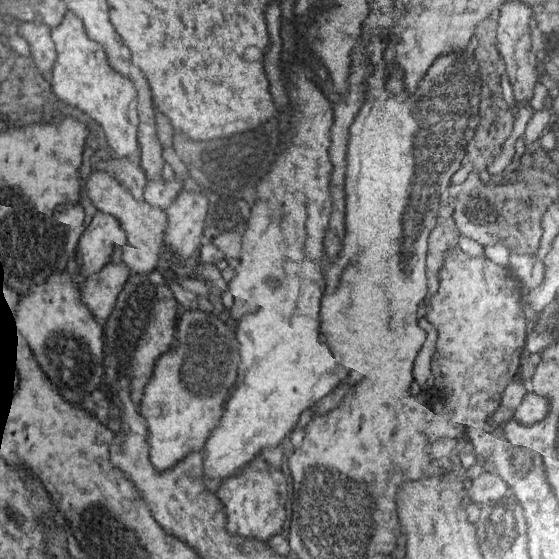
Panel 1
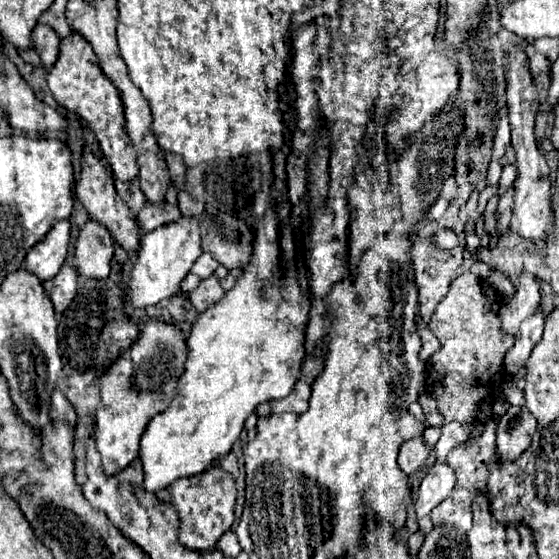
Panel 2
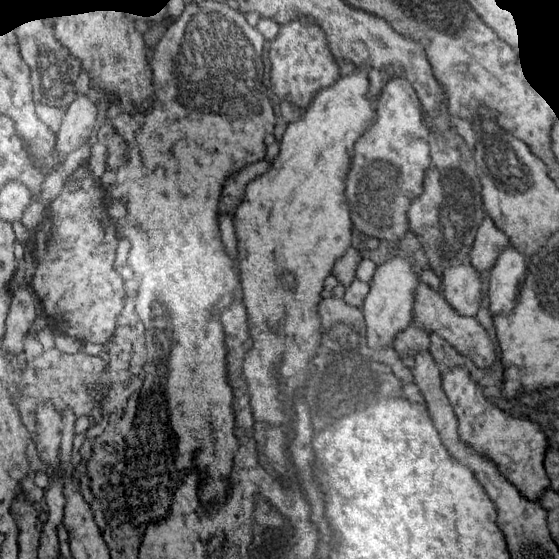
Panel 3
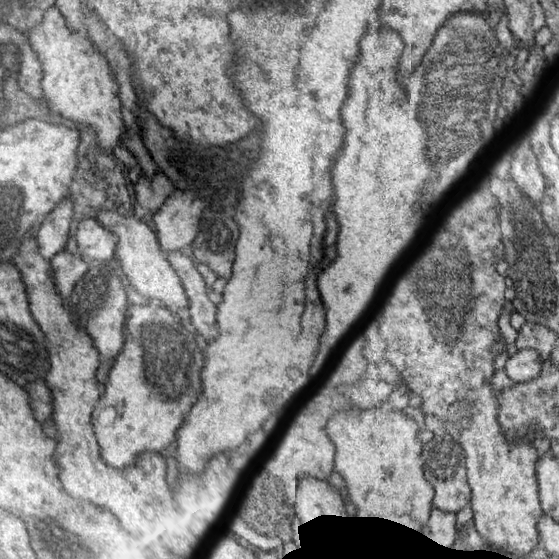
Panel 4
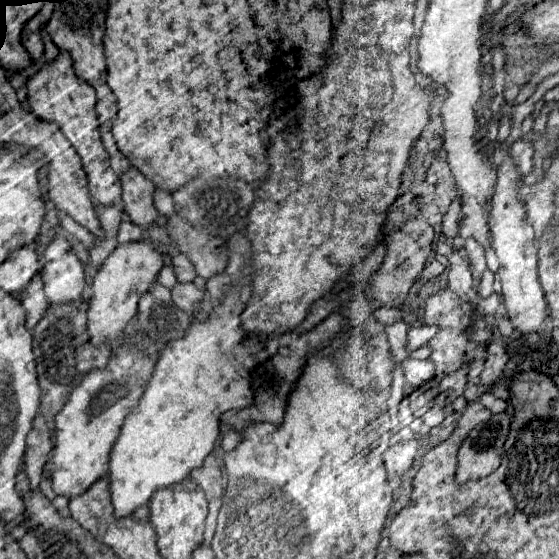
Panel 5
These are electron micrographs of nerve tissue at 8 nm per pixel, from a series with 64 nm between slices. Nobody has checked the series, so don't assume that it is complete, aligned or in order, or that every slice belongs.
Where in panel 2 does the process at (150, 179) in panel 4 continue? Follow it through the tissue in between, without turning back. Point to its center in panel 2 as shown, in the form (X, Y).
(153, 216)

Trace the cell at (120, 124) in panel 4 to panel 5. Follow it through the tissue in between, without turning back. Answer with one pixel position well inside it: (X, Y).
(58, 96)

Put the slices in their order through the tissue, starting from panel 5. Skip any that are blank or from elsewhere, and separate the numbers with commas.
5, 2, 3, 1, 4

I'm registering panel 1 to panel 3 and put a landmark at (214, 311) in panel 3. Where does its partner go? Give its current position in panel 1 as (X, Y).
(352, 265)

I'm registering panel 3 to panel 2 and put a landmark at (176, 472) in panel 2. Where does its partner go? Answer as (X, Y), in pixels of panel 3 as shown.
(335, 85)

